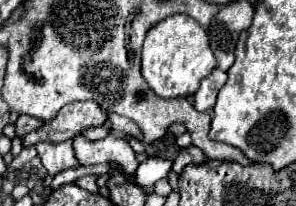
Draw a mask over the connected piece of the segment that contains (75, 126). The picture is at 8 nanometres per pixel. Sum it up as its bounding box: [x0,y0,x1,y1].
[20,101,106,147]

